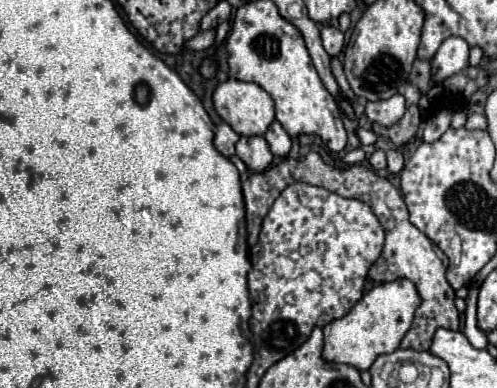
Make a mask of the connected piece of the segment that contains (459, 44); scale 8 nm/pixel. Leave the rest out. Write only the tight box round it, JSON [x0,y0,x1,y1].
[432,36,470,82]

